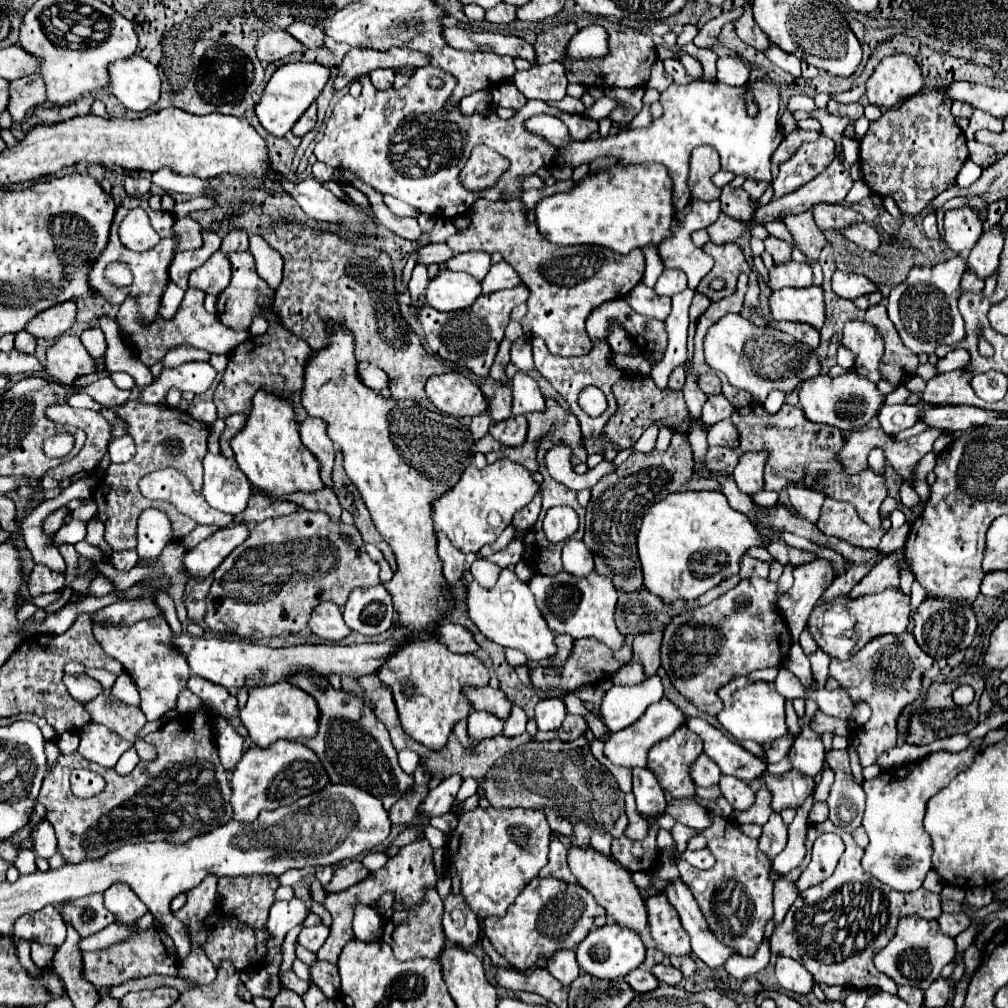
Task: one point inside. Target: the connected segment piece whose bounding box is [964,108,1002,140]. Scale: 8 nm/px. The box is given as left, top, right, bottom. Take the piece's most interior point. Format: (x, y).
(979, 120)

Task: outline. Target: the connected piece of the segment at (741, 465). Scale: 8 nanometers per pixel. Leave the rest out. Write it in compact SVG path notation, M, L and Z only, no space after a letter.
M746 452L740 456L738 466L734 468L734 480L738 488L746 494L760 492L764 486L764 466L766 466L768 454L766 452Z

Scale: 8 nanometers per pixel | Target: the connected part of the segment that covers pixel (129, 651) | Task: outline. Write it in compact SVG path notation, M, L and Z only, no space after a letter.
M164 616L152 618L152 620L140 620L132 626L122 624L110 624L110 622L92 622L92 632L96 640L102 644L108 656L122 662L124 668L128 668L128 674L134 678L138 692L140 692L140 708L148 722L160 720L166 712L170 712L176 704L178 694L186 688L190 670L186 670L186 662L178 658L178 654L170 654L166 646L162 646L162 640L170 638L170 626L164 620Z

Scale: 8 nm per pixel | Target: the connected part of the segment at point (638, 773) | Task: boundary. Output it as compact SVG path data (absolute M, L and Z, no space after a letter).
M634 768L632 780L634 780L634 796L636 796L638 812L662 814L666 808L666 798L654 774L650 774L650 770Z

